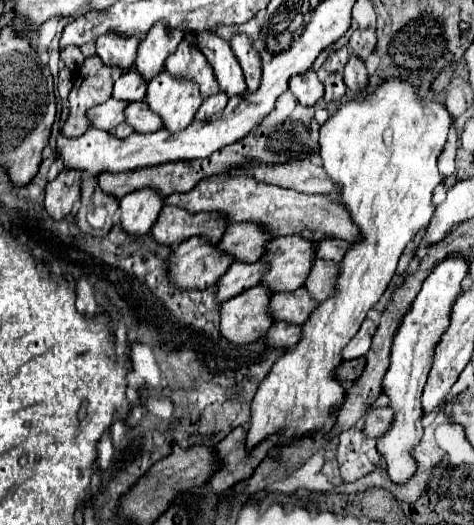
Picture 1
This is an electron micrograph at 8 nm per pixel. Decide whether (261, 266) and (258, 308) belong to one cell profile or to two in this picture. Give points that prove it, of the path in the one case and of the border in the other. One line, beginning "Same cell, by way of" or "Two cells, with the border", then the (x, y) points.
Two cells, with the border (221, 304), (239, 295), (242, 291), (261, 284)

